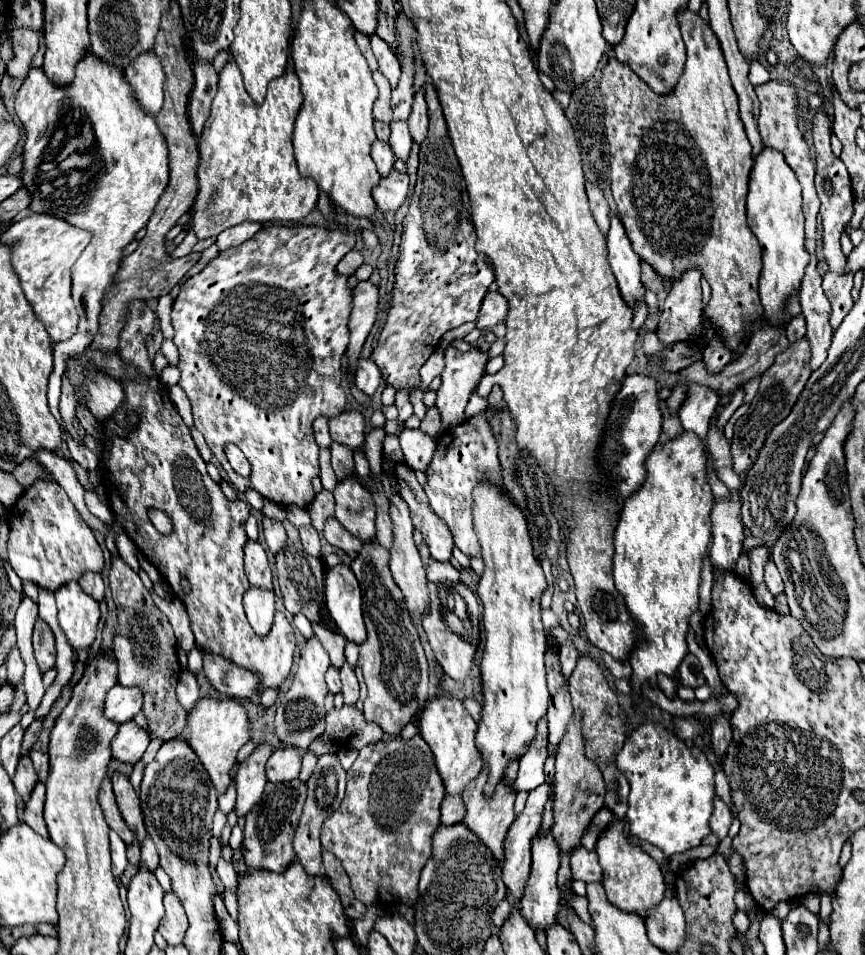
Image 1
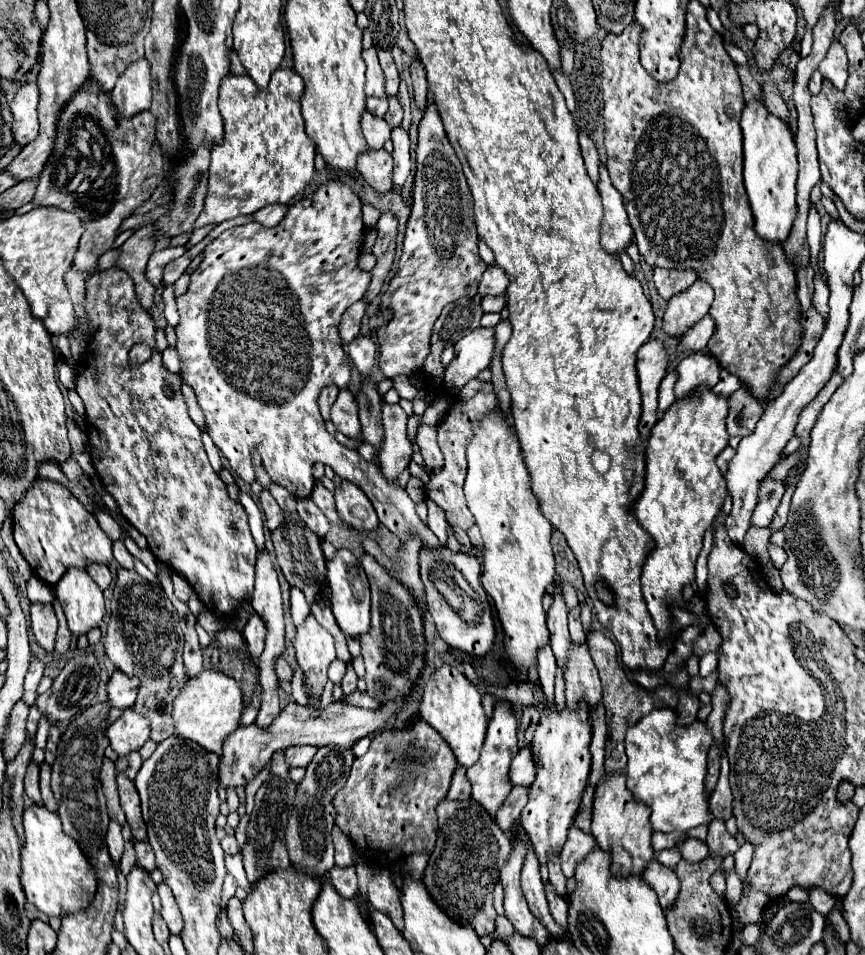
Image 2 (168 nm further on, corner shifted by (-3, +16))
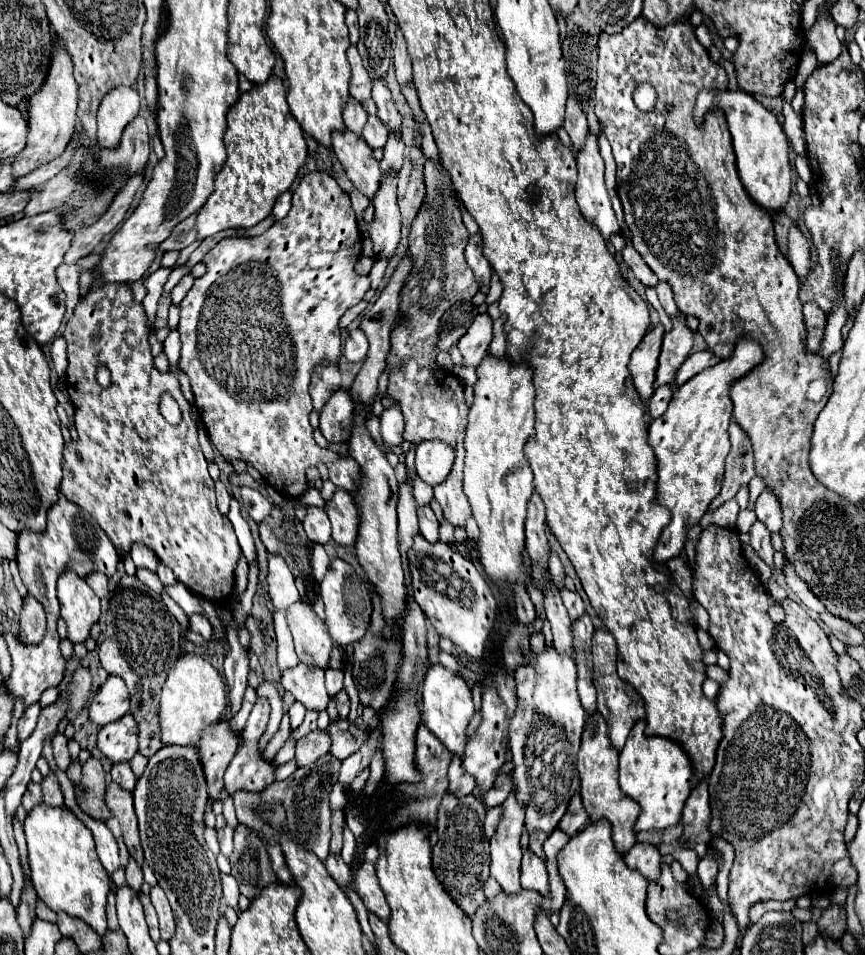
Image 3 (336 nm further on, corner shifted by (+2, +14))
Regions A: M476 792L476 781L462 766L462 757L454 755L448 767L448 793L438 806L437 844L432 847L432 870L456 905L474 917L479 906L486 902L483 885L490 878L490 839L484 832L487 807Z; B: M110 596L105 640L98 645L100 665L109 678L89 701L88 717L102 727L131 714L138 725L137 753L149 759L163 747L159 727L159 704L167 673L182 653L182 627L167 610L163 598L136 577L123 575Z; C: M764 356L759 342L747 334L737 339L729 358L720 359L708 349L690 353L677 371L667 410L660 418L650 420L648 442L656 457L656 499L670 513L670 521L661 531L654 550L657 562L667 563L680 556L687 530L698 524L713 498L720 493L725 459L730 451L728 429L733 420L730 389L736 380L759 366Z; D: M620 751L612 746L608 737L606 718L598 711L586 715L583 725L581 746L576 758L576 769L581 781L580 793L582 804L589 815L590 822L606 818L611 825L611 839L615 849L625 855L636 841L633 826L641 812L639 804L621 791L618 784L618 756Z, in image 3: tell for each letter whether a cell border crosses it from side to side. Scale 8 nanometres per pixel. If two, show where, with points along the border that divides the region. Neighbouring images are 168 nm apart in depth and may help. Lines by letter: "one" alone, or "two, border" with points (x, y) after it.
A: two, border (448, 793), (455, 794), (458, 797), (474, 793)
B: two, border (110, 675), (117, 675), (126, 686), (129, 694), (129, 712)
C: two, border (720, 361), (711, 367), (703, 369), (684, 383), (675, 386)
D: one

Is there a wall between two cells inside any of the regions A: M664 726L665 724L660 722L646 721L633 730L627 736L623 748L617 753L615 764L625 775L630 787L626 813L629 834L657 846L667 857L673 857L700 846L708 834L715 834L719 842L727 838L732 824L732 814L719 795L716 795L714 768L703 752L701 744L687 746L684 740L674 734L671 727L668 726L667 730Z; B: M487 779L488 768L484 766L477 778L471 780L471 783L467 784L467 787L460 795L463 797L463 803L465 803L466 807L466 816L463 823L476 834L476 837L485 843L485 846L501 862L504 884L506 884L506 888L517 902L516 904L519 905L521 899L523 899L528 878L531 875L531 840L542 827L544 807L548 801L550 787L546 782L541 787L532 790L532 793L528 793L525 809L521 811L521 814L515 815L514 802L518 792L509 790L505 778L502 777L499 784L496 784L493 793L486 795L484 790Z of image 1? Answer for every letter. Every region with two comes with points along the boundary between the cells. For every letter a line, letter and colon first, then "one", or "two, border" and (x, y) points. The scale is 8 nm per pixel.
A: two, border (715, 794), (709, 818), (709, 827), (712, 832)
B: two, border (516, 815), (503, 840), (501, 862)

